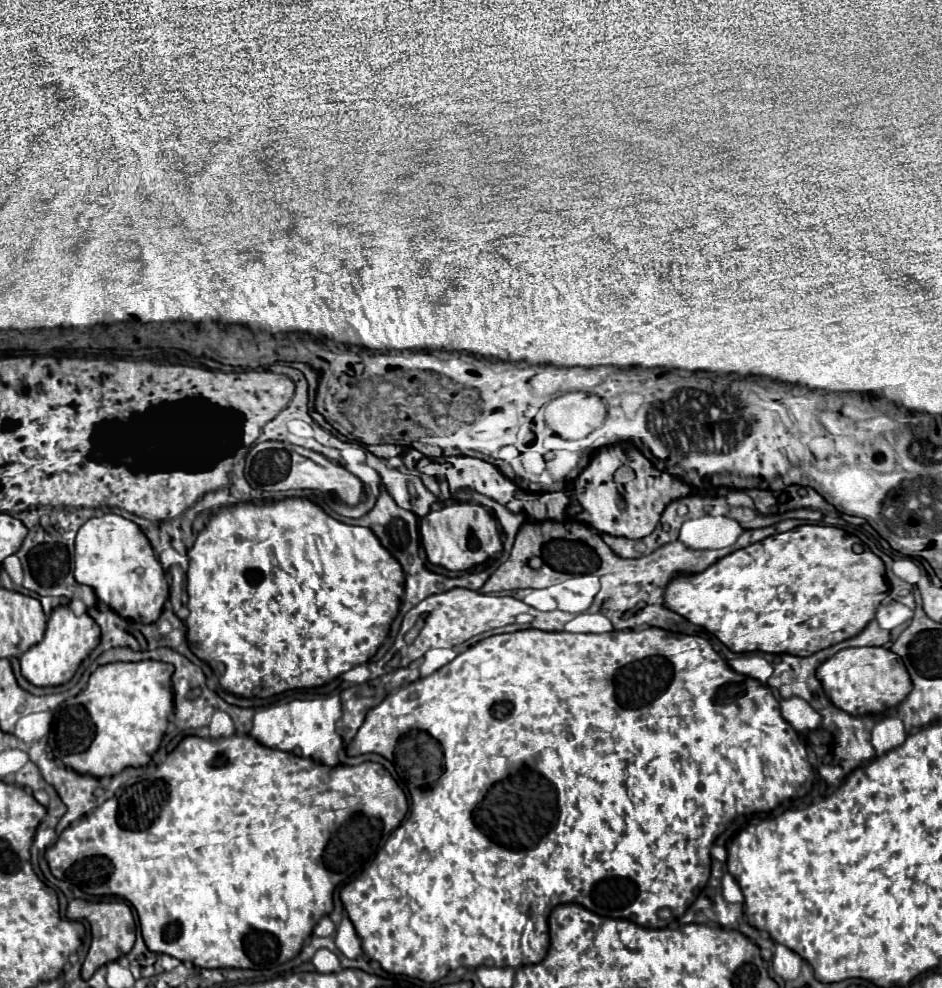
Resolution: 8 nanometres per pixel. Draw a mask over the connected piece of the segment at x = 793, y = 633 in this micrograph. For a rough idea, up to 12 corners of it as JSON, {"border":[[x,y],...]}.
{"border":[[797,526],[665,588],[731,652],[857,636],[885,564]]}

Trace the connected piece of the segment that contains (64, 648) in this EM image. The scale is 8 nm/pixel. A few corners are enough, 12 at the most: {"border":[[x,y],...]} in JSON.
{"border":[[59,606],[19,658],[35,686],[67,684],[101,628]]}

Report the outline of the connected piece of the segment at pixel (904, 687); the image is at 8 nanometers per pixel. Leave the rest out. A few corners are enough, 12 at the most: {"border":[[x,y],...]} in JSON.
{"border":[[845,648],[817,668],[851,716],[883,714],[911,692],[887,648]]}

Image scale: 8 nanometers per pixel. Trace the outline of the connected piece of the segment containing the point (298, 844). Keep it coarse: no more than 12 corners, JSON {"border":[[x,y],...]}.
{"border":[[187,736],[45,852],[267,970],[407,814],[377,762]]}

